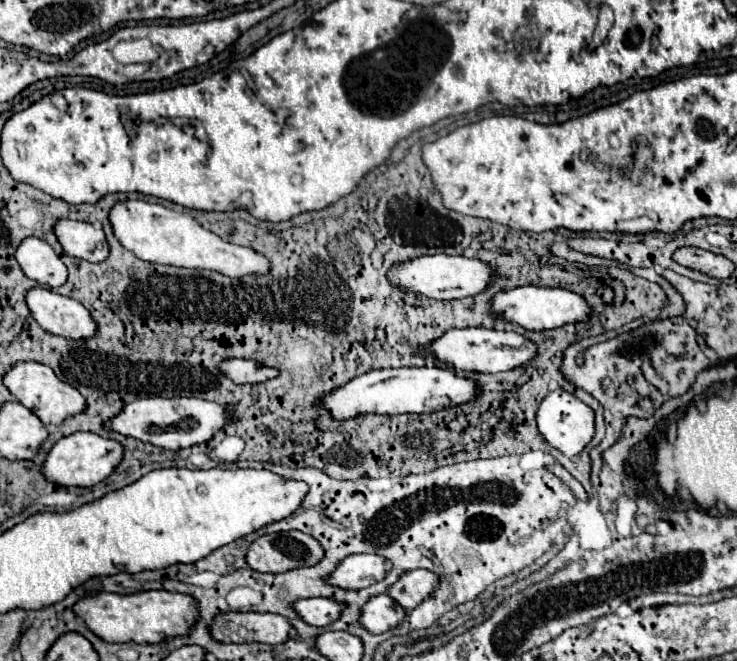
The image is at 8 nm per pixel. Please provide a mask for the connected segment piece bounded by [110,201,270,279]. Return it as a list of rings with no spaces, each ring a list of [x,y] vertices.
[[[146,201],[118,203],[110,211],[110,223],[116,239],[142,261],[186,269],[216,271],[232,279],[240,279],[244,275],[262,277],[268,275],[270,271],[270,261],[262,253],[250,247],[222,241],[212,231],[200,227],[190,215],[178,213],[158,203],[146,203]]]

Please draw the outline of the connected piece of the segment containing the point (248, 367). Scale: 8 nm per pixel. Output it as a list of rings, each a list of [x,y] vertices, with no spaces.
[[[228,359],[220,363],[220,371],[224,371],[234,383],[262,383],[272,379],[272,375],[278,375],[276,369],[260,367],[248,359]]]

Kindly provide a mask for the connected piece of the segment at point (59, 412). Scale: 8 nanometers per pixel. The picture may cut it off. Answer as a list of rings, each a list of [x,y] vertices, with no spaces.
[[[32,361],[18,363],[4,375],[4,385],[24,407],[28,407],[34,415],[38,415],[44,425],[48,423],[60,425],[66,419],[86,411],[86,399],[74,387],[60,381],[56,373],[48,365],[42,365],[42,363],[32,363]]]

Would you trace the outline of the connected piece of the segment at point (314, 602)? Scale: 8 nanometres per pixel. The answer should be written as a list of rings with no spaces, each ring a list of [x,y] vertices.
[[[320,597],[320,599],[300,599],[294,603],[294,607],[306,623],[314,627],[326,627],[334,623],[336,619],[340,619],[346,605],[336,599]]]

